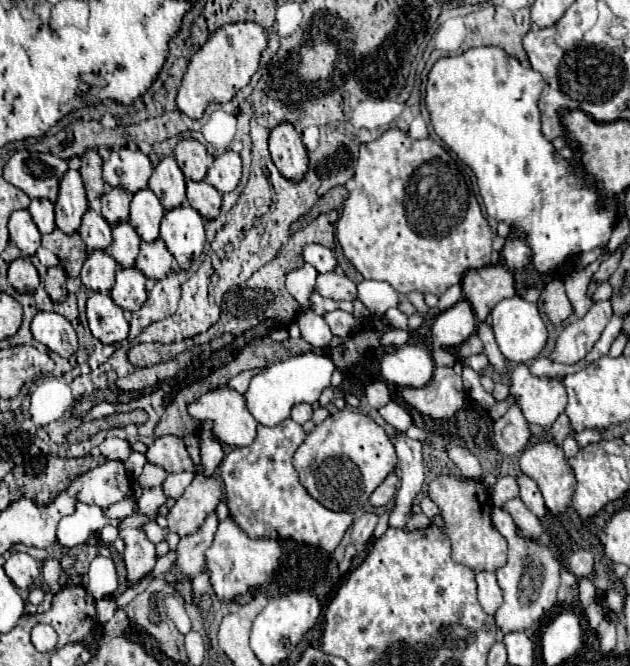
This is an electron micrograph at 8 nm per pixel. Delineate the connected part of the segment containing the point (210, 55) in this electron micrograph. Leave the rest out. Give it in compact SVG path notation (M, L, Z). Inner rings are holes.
M236 22L214 32L208 42L192 56L188 70L184 74L182 86L178 90L178 108L198 120L204 116L204 110L210 104L226 104L230 102L240 88L244 88L252 74L258 70L260 56L268 46L266 30L256 22Z

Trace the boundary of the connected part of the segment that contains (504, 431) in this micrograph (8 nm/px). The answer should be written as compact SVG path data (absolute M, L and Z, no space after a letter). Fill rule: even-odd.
M514 400L508 412L494 424L494 448L506 456L524 450L530 444L530 424Z

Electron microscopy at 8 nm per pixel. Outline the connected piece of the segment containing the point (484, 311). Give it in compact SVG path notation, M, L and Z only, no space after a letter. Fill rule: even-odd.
M488 266L476 272L468 272L468 276L462 280L462 290L478 322L486 322L492 308L500 300L512 298L516 294L514 278L502 266Z

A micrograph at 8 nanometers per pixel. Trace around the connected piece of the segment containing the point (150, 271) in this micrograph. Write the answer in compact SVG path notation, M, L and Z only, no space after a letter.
M156 240L156 244L140 244L140 256L136 260L136 268L152 280L162 280L174 270L172 254L164 248L162 240Z

